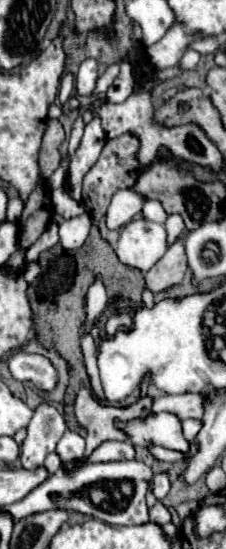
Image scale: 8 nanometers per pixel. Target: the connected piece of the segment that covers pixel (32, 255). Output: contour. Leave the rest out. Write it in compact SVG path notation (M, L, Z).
M50 223L50 225L46 227L46 231L38 237L38 241L28 249L28 253L26 253L26 261L36 261L38 255L40 255L42 251L54 247L56 243L58 243L58 225Z

